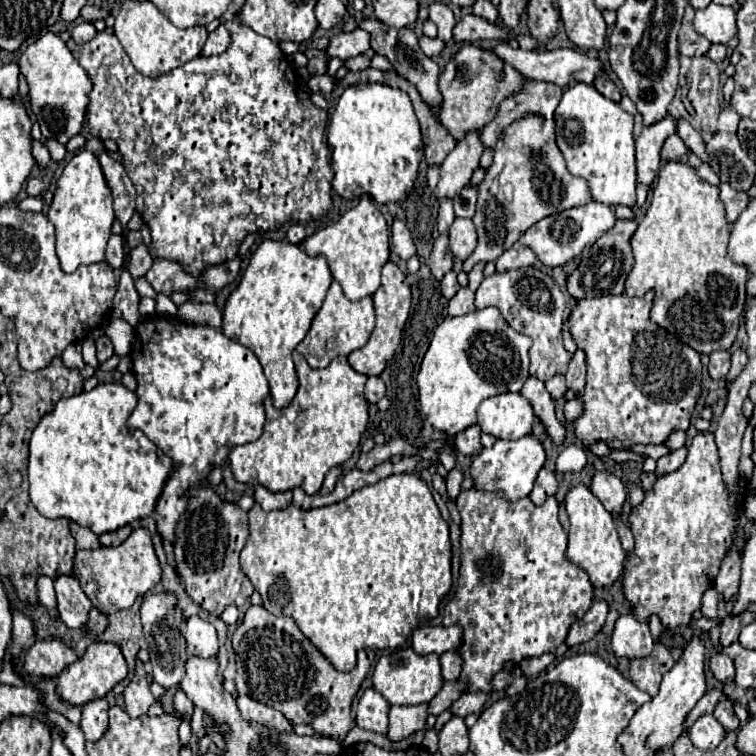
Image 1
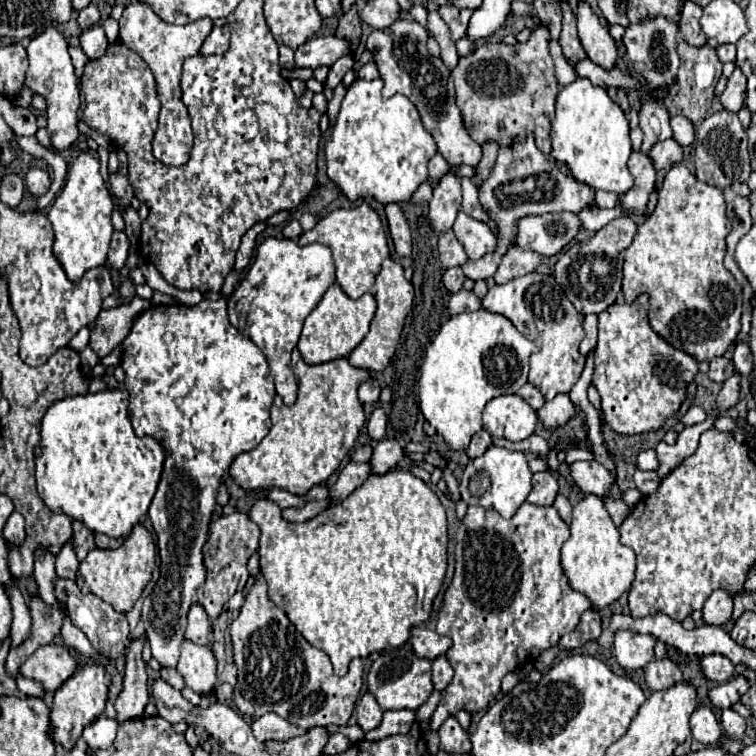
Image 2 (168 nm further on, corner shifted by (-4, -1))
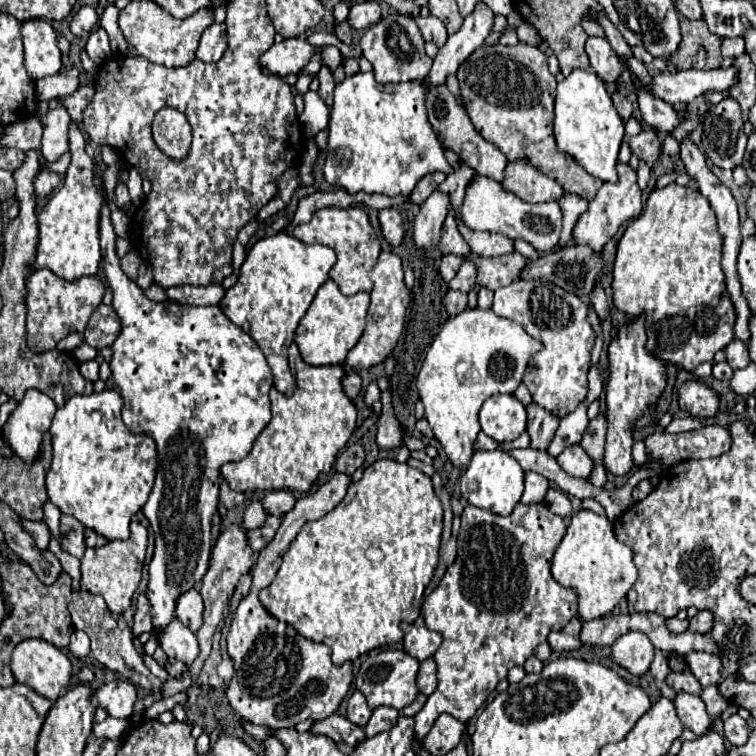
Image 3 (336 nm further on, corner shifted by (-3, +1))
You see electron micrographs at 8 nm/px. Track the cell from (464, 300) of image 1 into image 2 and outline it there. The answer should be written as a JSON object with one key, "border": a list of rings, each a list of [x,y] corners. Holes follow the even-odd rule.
{"border":[[[467,289],[453,293],[449,299],[449,313],[451,315],[459,315],[465,311],[479,311],[479,309],[481,309],[481,299],[473,291],[467,291]]]}

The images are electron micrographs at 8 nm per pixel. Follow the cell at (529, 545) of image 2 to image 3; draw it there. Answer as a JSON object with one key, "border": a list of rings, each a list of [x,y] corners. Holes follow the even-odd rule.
{"border":[[[518,503],[508,517],[466,505],[462,513],[462,527],[458,533],[458,555],[452,567],[448,567],[442,583],[424,601],[426,627],[442,635],[442,645],[434,653],[438,665],[438,687],[428,697],[422,711],[414,717],[416,737],[424,739],[434,721],[442,713],[450,713],[458,721],[466,723],[486,703],[488,695],[496,691],[500,679],[508,675],[508,669],[522,665],[534,649],[546,641],[552,631],[562,631],[572,617],[578,615],[578,595],[574,589],[562,587],[550,575],[552,555],[566,533],[562,517],[554,515],[544,503],[524,505]]]}

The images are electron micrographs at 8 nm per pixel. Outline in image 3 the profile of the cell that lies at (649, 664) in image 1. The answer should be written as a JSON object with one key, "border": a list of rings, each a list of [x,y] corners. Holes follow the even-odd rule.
{"border":[[[670,671],[668,677],[666,677],[666,685],[672,687],[676,693],[694,693],[694,695],[700,695],[702,687],[700,683],[696,681],[696,677],[692,677],[690,671],[682,671],[682,673],[674,673]]]}

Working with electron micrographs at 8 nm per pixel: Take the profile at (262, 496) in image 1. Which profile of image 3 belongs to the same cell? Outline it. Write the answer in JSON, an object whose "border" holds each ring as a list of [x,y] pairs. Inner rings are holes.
{"border":[[[272,491],[262,499],[270,515],[284,515],[296,505],[296,497],[290,491]]]}

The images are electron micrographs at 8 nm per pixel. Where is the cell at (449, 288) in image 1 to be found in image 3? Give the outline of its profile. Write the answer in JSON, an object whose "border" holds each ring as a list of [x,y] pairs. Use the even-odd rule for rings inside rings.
{"border":[[[444,255],[442,257],[442,263],[440,263],[440,275],[446,283],[450,283],[454,279],[454,275],[458,273],[460,265],[462,265],[462,257],[456,257],[456,255]]]}

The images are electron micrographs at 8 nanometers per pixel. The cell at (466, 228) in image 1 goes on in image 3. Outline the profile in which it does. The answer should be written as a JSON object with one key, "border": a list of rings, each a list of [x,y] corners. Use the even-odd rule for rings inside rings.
{"border":[[[456,215],[456,223],[458,223],[460,235],[470,245],[470,251],[474,255],[478,255],[478,257],[500,257],[500,255],[506,255],[506,253],[514,251],[512,239],[508,239],[508,237],[504,237],[500,233],[468,229],[460,215]]]}

